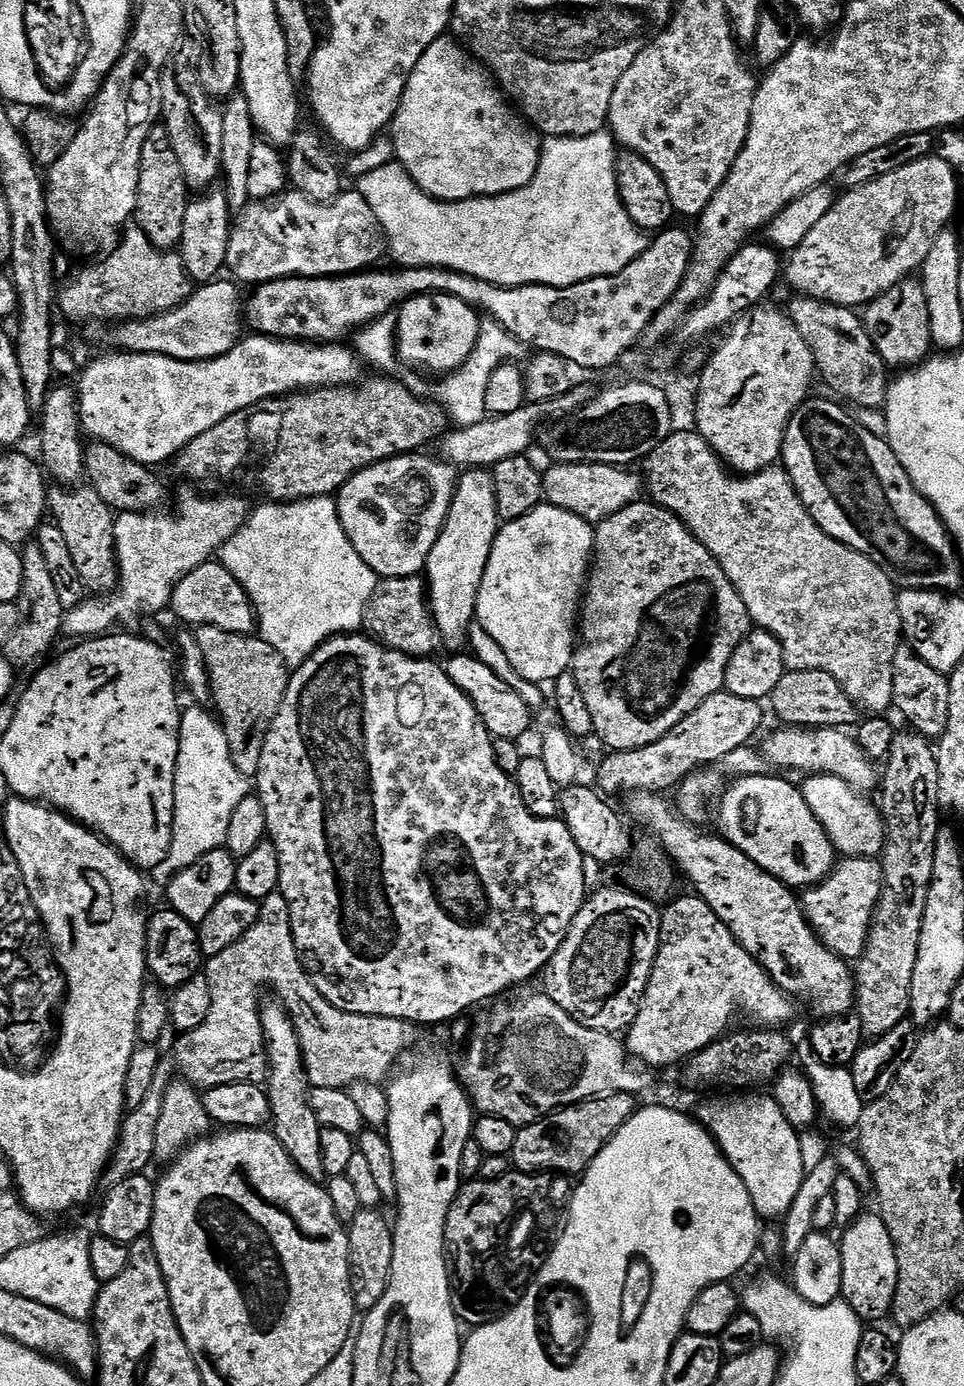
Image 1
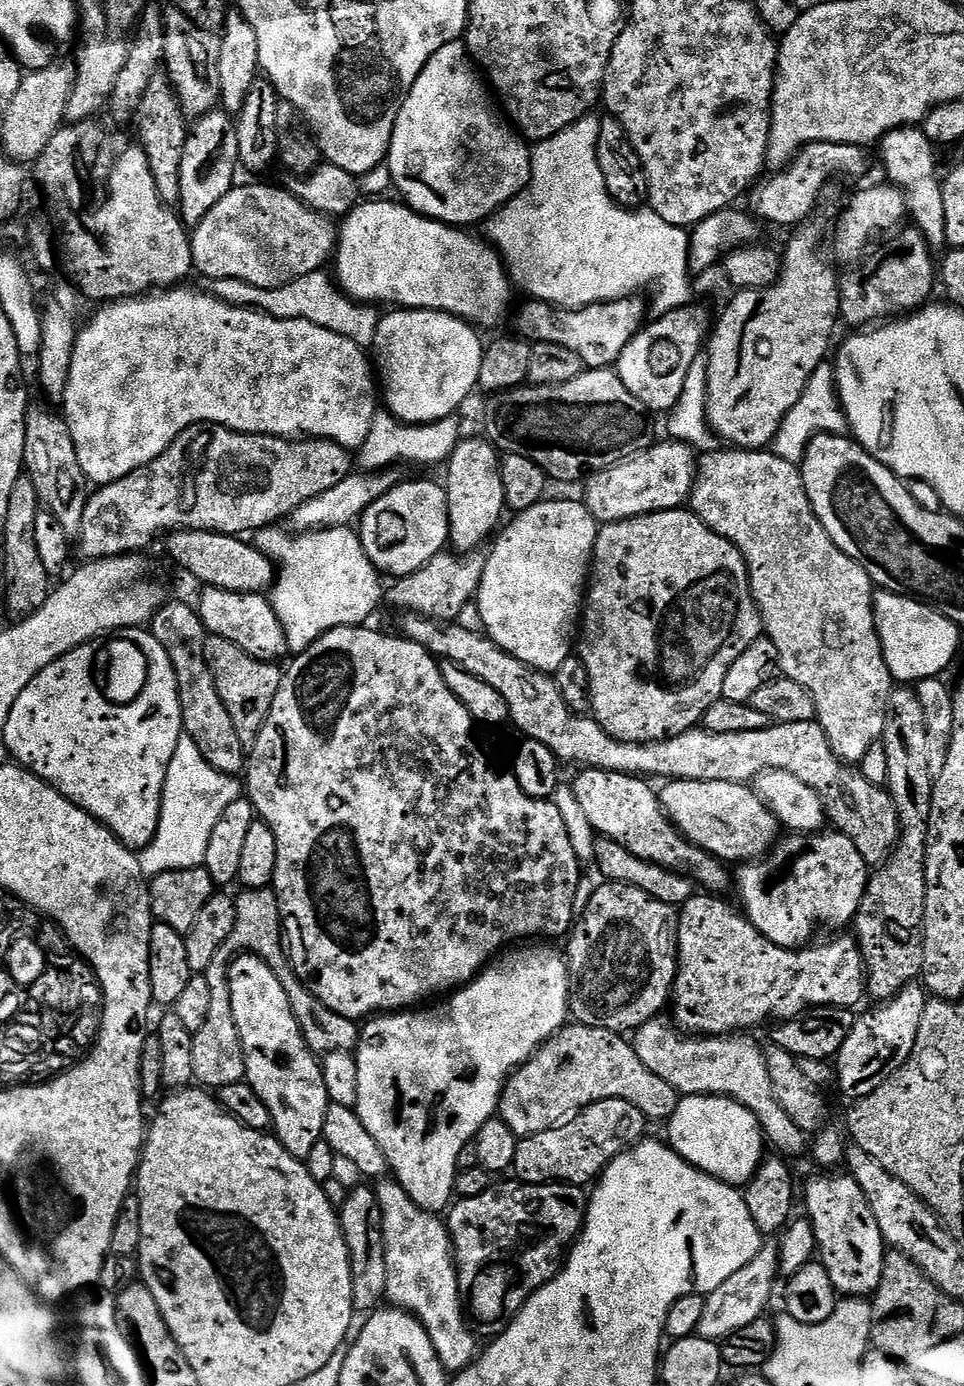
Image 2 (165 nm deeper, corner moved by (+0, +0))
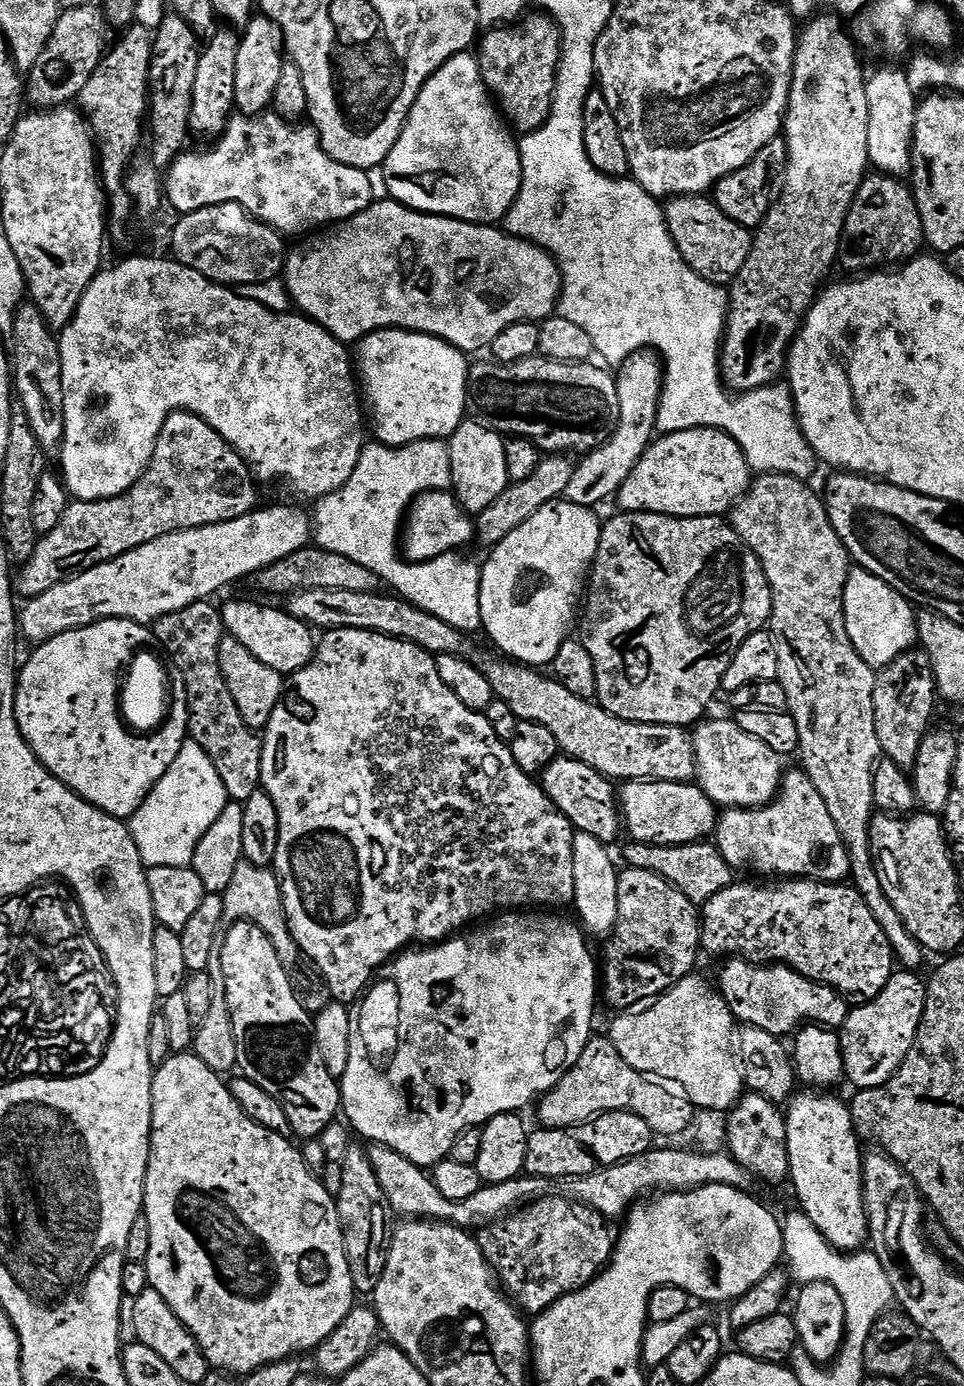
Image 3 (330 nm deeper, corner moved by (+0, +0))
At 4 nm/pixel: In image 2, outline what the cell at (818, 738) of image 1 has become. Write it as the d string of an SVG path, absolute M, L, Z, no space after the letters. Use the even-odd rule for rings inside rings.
M409 612L403 617L403 635L409 640L418 642L426 651L437 658L447 658L457 664L462 670L474 674L474 678L482 678L489 686L494 686L502 698L508 703L508 715L511 723L530 740L537 740L546 745L556 759L561 762L577 760L580 766L589 768L605 768L608 772L627 772L641 774L643 777L664 776L673 780L705 780L706 782L734 782L735 784L748 784L756 777L770 770L786 770L786 774L794 774L794 778L806 782L814 794L824 804L824 814L827 823L837 832L841 832L854 846L858 846L858 854L870 866L879 866L887 860L889 854L896 849L896 842L900 839L900 823L898 810L894 806L892 796L887 787L866 782L866 778L853 765L839 760L816 720L810 722L773 723L762 730L750 730L742 734L714 734L697 726L690 732L683 732L669 740L655 740L649 744L631 744L621 740L613 740L608 731L591 715L573 712L562 698L555 679L547 672L539 672L529 664L523 664L506 650L499 648L487 635L475 632L472 628L463 628L463 623L432 620L428 616L420 616L416 612Z

